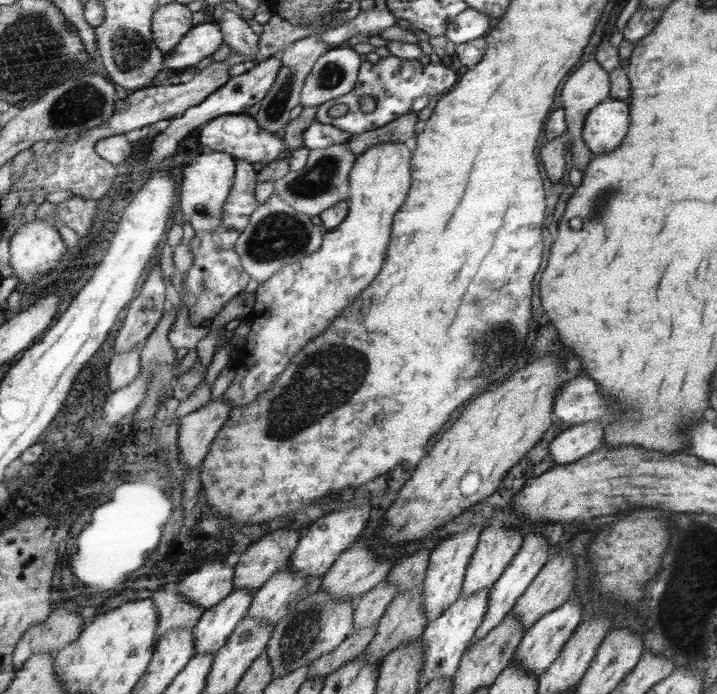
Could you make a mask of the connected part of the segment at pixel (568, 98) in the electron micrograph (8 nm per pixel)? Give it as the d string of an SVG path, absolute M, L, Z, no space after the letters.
M594 59L582 64L582 66L578 68L578 71L574 72L573 76L570 76L570 80L566 81L566 84L562 86L560 100L565 110L565 121L567 122L566 132L568 132L568 138L570 138L572 144L572 146L570 146L570 152L572 153L572 162L574 162L573 168L582 173L588 168L593 156L583 142L583 124L590 110L598 106L603 100L611 97L610 87L609 73L602 69Z

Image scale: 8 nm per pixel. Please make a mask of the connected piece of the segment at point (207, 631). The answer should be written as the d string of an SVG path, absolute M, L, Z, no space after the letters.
M234 590L224 600L202 613L202 618L194 626L194 655L216 652L226 645L228 638L236 631L238 624L245 618L247 608L256 590Z

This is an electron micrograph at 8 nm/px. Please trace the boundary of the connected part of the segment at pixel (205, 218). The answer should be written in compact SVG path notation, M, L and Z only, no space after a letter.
M206 151L196 156L182 172L181 203L182 216L190 223L195 232L208 232L221 224L223 206L233 188L236 178L237 161L234 157L215 151Z

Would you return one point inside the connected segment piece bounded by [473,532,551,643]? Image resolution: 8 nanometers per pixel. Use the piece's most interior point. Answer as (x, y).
(534, 553)

